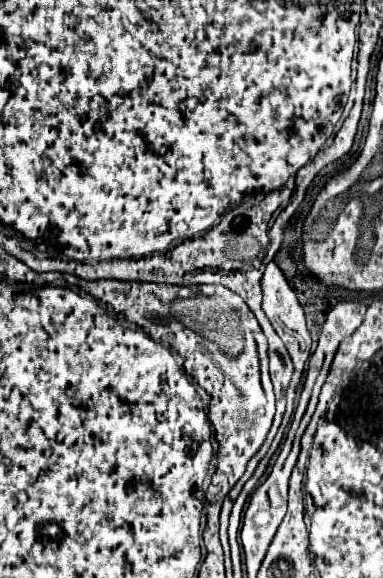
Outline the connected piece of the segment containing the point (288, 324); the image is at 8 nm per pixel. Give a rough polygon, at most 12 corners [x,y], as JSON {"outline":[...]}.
{"outline":[[270,262],[260,280],[262,310],[286,344],[294,396],[310,358],[304,310],[282,270]]}

